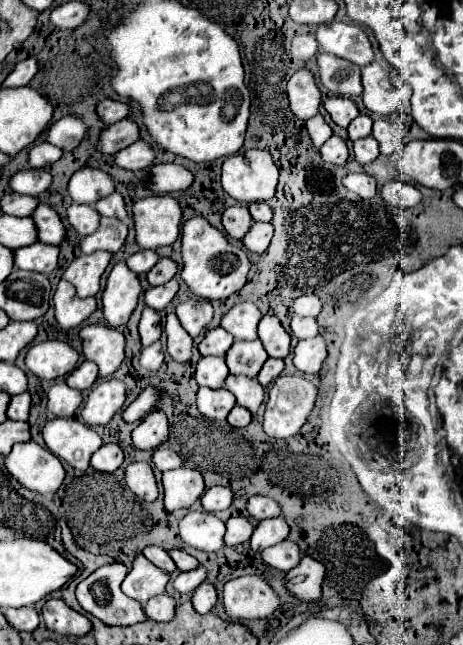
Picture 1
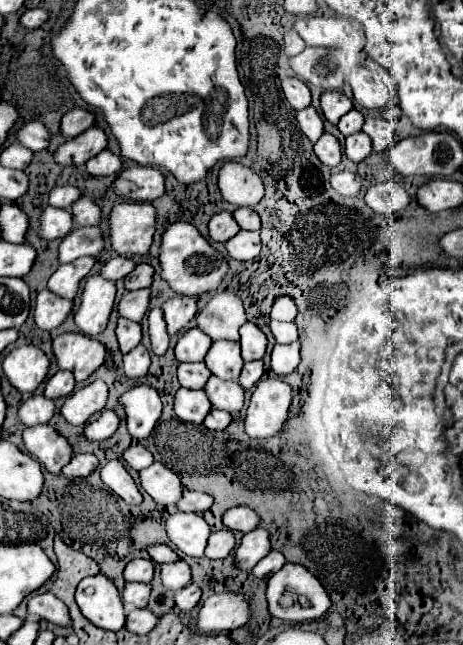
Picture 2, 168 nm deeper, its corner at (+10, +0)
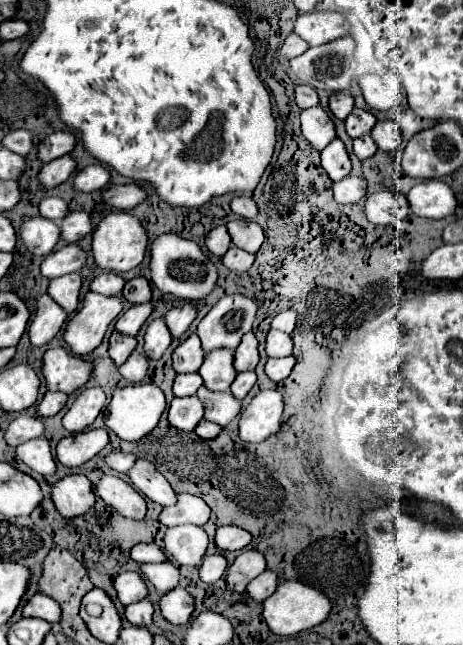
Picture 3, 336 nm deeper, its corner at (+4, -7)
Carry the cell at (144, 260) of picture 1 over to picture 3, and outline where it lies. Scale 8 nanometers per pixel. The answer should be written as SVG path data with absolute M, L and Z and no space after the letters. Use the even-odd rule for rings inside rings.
M102 273L92 281L90 291L102 293L102 295L118 295L122 291L124 283L126 283L124 277L120 277L118 273Z

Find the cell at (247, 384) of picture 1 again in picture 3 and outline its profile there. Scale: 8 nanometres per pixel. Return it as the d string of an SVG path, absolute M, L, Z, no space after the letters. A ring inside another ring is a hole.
M200 387L198 389L198 399L204 403L206 421L218 423L218 425L228 425L234 417L240 415L242 409L242 401L238 401L230 391L218 393L218 391L210 391L208 387Z

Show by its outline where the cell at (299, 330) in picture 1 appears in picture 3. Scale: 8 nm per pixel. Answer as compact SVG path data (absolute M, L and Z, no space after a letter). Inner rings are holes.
M276 329L268 331L268 337L266 337L268 357L288 357L292 355L292 349L294 349L294 341L288 333L276 331Z

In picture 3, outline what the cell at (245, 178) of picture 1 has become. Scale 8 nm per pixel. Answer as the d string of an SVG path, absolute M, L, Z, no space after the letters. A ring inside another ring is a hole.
M240 195L240 197L234 197L234 201L232 201L232 211L238 213L240 217L244 217L244 219L254 219L256 213L258 213L258 207L256 207L256 203L254 203L252 197Z

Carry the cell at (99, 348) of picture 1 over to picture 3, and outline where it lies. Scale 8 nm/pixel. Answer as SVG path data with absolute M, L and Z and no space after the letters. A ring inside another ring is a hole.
M56 347L46 351L42 371L50 391L64 391L70 395L92 377L94 363L70 353L66 347Z

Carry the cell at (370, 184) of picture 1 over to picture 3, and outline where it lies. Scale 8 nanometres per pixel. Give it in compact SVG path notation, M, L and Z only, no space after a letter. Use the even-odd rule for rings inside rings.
M344 177L344 181L336 181L334 183L334 199L342 205L350 205L350 203L358 203L362 201L366 195L366 179L362 177Z

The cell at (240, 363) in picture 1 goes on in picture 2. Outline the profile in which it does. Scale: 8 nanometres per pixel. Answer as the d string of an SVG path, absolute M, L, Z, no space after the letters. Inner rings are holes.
M230 340L214 342L204 358L204 364L208 366L208 370L212 370L214 376L222 380L238 380L244 366L238 342Z

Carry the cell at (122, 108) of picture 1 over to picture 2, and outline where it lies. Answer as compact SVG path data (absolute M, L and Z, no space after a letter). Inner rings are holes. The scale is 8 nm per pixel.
M74 108L68 114L62 116L60 120L60 132L66 138L74 138L78 134L82 134L84 130L88 130L94 124L94 114L82 108Z

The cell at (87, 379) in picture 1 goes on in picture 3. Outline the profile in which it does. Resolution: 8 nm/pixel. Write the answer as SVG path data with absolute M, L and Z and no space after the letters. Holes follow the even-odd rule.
M48 391L38 405L38 415L40 417L56 415L66 405L66 399L68 399L68 395L62 393L62 391Z

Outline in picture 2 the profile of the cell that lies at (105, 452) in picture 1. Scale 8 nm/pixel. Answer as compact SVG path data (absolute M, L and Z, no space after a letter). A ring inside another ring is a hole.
M78 454L72 458L72 462L62 468L62 476L66 478L86 478L90 472L94 472L98 466L98 458L94 454Z

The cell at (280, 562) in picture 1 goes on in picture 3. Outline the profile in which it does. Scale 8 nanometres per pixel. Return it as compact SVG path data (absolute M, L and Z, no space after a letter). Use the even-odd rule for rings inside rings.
M266 569L264 573L260 573L256 579L252 579L246 587L246 593L254 599L254 601L264 601L268 595L272 595L272 591L278 585L278 573Z

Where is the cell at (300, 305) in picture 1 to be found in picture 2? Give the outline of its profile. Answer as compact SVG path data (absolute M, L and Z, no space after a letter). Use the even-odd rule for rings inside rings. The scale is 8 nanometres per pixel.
M282 296L282 298L276 298L272 310L270 310L270 320L282 320L282 322L292 322L296 318L298 310L296 310L296 304L290 296Z

